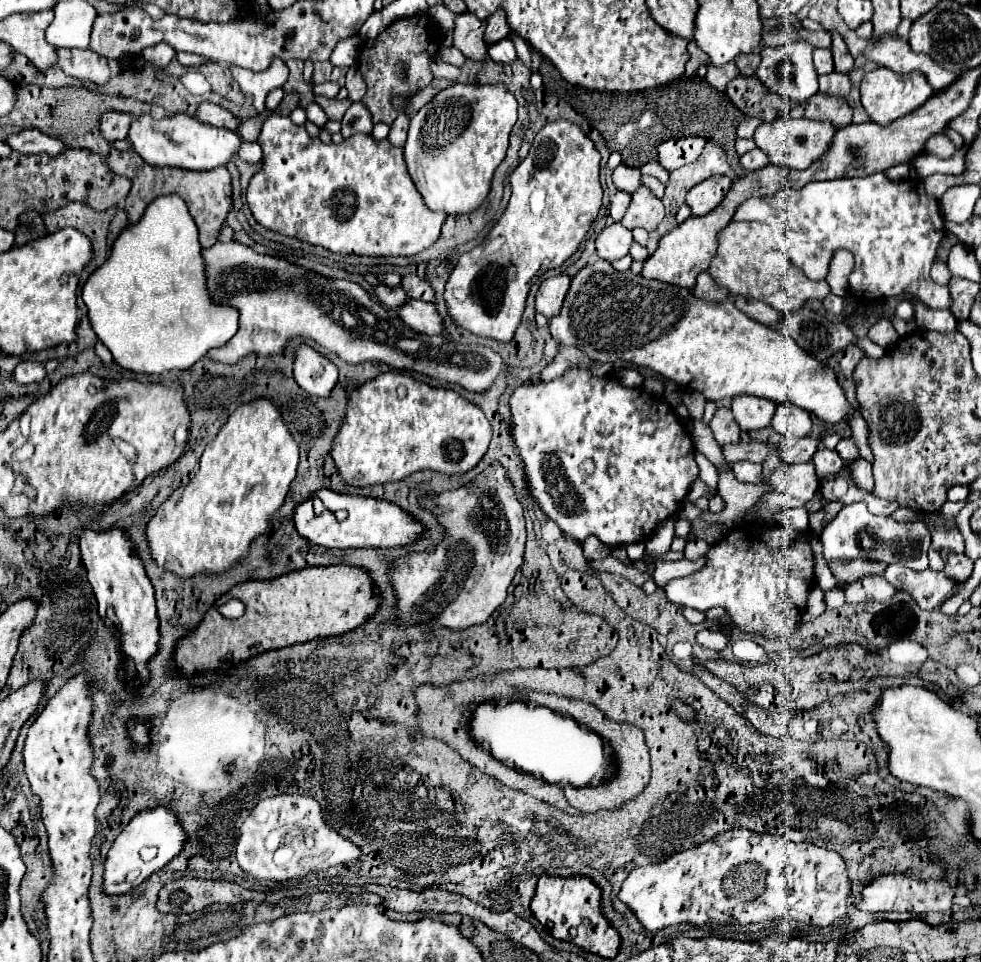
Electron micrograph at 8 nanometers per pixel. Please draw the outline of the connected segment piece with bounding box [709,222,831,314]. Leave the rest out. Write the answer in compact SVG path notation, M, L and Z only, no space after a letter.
M761 222L729 224L723 232L719 232L719 246L711 260L709 276L717 286L727 288L731 296L761 300L775 308L779 314L791 314L793 310L799 310L807 298L823 300L831 292L827 282L807 280L805 274L795 268L791 258L775 248L769 226Z

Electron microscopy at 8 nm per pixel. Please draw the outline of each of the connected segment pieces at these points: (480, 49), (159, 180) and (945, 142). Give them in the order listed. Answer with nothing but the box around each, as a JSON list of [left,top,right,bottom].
[[453,14,487,60],[107,150,233,248],[925,134,955,158]]

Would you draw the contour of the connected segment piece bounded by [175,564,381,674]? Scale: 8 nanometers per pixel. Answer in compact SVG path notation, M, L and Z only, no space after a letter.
M313 566L297 572L283 574L273 580L263 582L243 582L235 588L231 588L221 602L227 602L229 598L239 598L245 602L245 614L237 620L229 620L219 614L217 606L213 606L199 628L195 628L189 636L185 636L177 648L175 648L175 666L183 670L183 674L193 674L197 670L223 670L229 662L243 662L247 658L253 658L257 654L287 648L293 644L303 644L315 638L327 638L327 636L341 636L345 632L361 628L369 618L375 616L375 612L381 608L381 592L375 586L373 578L367 570L357 566Z

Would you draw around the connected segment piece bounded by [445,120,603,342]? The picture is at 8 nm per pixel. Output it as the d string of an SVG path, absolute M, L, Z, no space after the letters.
M567 120L551 122L537 132L527 158L509 176L511 200L503 216L487 234L483 244L459 258L459 264L453 268L445 284L447 312L459 330L467 330L479 338L491 338L497 342L513 340L515 330L521 324L529 288L541 268L541 262L549 258L553 268L561 266L579 248L589 226L599 214L603 196L599 184L599 162L601 156L595 150L593 142Z

